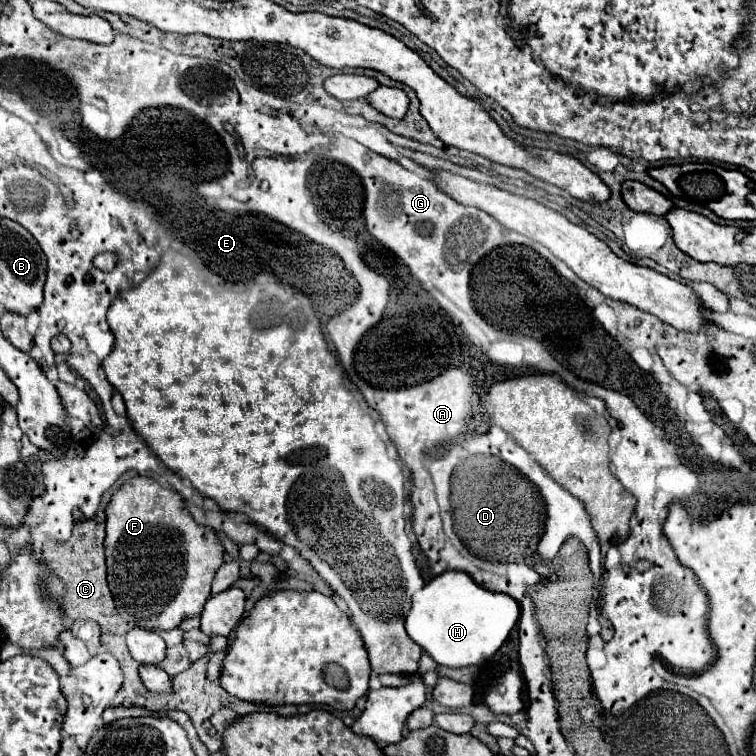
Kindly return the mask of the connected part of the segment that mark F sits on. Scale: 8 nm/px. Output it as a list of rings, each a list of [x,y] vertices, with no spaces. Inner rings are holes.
[[[133,477],[113,493],[107,509],[107,581],[119,615],[133,627],[149,631],[175,629],[181,621],[199,617],[205,601],[211,597],[211,581],[223,565],[223,545],[215,531],[195,523],[183,497],[149,477]]]

